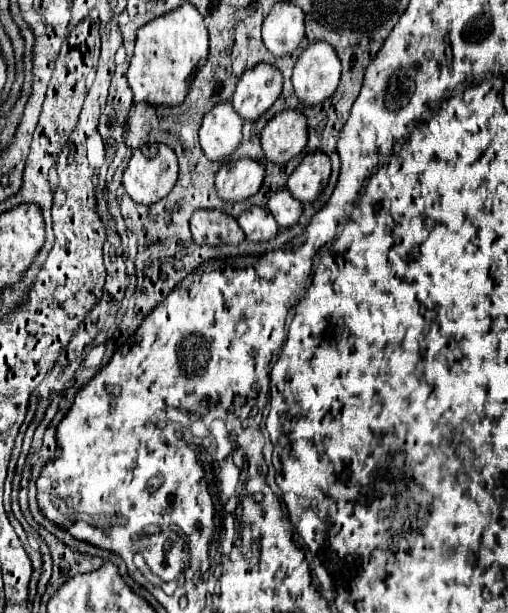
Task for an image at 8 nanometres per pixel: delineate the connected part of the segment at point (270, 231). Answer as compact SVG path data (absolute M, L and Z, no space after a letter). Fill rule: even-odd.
M254 205L252 209L246 209L246 213L240 213L238 223L248 241L268 241L278 233L278 225L266 207Z

